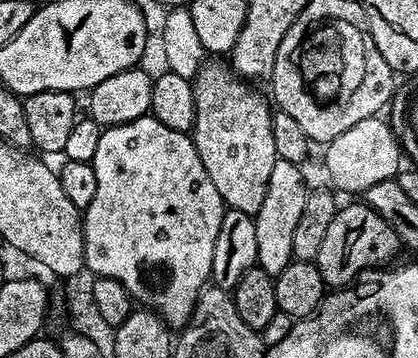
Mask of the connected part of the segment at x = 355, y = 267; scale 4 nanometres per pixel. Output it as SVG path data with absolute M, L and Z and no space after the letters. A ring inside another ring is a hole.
M357 201L337 210L334 221L330 221L330 229L326 229L322 249L318 249L318 257L314 262L322 273L325 284L329 288L339 289L349 286L361 273L395 260L392 258L401 247L400 238L394 229L390 229L388 222L378 217L378 213L374 213L374 209L370 209L367 203Z

